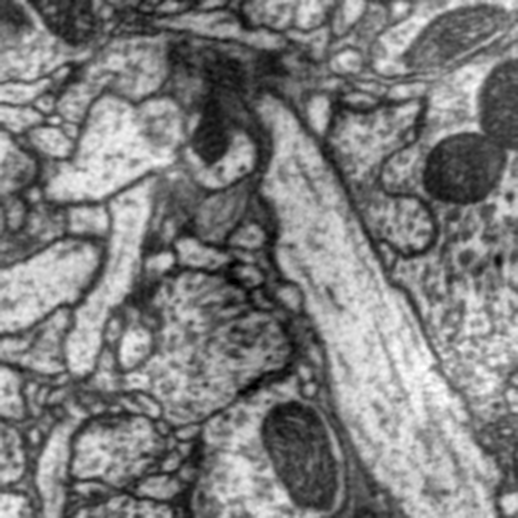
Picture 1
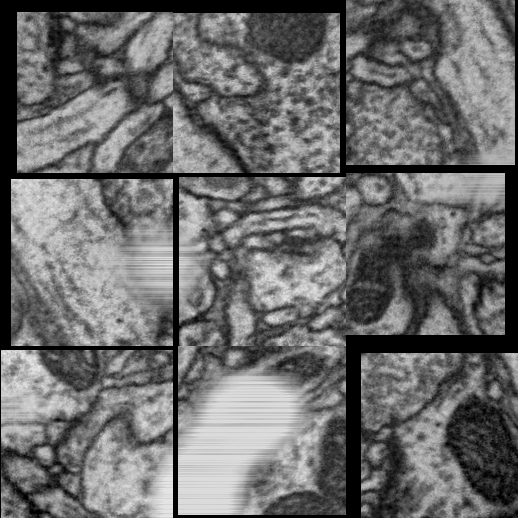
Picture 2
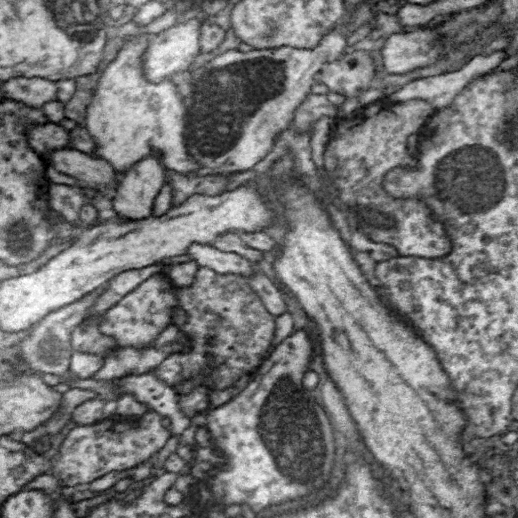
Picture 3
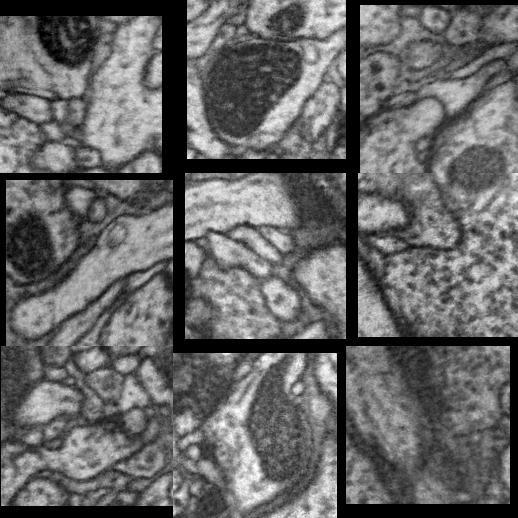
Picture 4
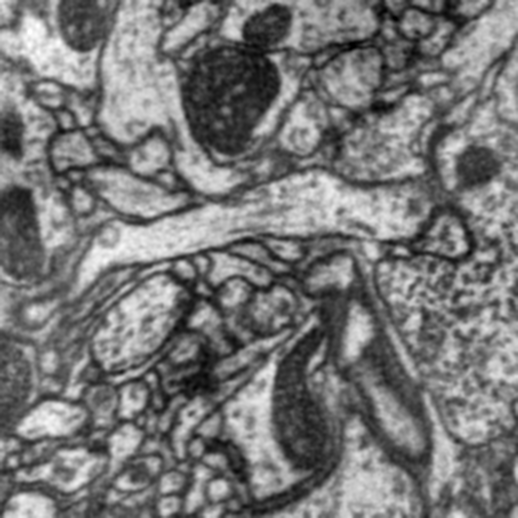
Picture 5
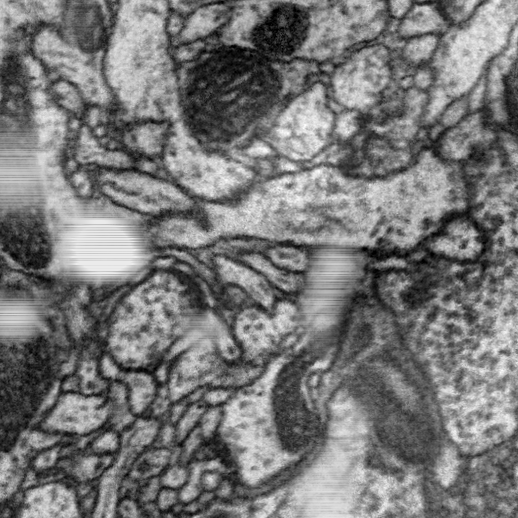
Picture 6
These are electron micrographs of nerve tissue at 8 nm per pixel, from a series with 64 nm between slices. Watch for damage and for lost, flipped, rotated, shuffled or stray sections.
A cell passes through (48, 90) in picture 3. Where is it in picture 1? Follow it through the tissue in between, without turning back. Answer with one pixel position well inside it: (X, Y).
(18, 94)

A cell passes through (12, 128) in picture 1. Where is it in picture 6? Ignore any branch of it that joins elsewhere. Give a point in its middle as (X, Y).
(87, 150)

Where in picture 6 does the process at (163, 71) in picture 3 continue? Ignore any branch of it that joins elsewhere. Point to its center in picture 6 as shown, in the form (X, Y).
(207, 20)

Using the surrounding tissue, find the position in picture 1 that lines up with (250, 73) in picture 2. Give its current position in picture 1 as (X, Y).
(430, 221)

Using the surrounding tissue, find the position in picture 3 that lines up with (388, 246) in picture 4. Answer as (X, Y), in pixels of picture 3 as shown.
(381, 251)

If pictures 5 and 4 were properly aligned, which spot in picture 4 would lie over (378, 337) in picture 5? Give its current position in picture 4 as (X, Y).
(389, 331)

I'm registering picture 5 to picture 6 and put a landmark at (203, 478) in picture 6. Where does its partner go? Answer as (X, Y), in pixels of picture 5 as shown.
(210, 485)

